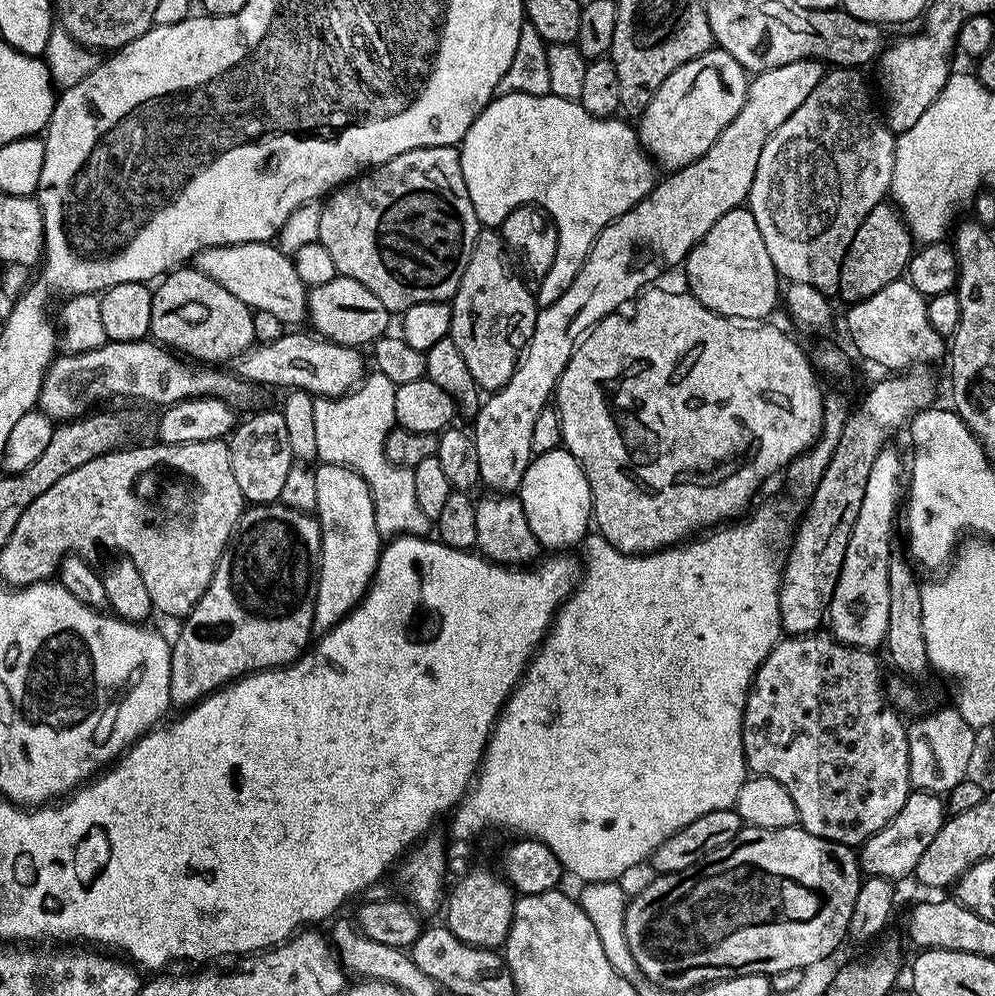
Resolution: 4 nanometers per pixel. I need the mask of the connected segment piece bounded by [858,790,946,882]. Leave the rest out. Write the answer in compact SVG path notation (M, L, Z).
M909 791L904 809L893 820L886 822L858 848L858 863L868 876L881 876L893 882L899 882L903 876L911 877L918 866L918 858L934 842L938 830L942 830L946 819L946 804L937 793Z

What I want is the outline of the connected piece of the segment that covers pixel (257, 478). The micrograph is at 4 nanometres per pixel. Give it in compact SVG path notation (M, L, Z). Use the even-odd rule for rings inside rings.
M280 411L260 412L249 420L241 419L230 437L228 449L234 479L238 481L238 490L242 490L245 501L249 505L277 503L282 485L286 483L286 474L290 474L294 463L286 422Z

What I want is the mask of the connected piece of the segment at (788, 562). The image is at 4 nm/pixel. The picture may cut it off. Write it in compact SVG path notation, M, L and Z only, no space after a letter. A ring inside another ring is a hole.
M892 374L889 380L880 380L864 396L860 405L851 409L848 421L842 426L842 439L838 441L838 450L822 474L822 482L808 500L804 517L797 523L792 537L792 549L784 561L784 579L780 581L780 626L788 636L806 636L817 631L816 628L826 620L828 604L838 582L842 562L846 558L846 542L850 542L850 530L854 530L854 518L858 518L858 509L862 506L862 497L866 495L866 478L874 466L874 458L889 443L888 440L908 419L915 417L933 403L932 396L924 384L915 384L908 374Z

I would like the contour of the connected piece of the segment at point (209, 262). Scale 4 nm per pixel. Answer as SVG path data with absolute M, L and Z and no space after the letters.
M275 243L223 244L217 248L204 248L196 253L194 264L202 274L206 274L214 282L218 282L218 286L230 290L230 294L234 294L234 298L238 298L248 308L274 314L275 318L280 319L285 326L299 325L296 323L302 318L305 319L308 307L306 286L302 282L302 278L298 278L298 270L293 257L289 253L281 252Z

